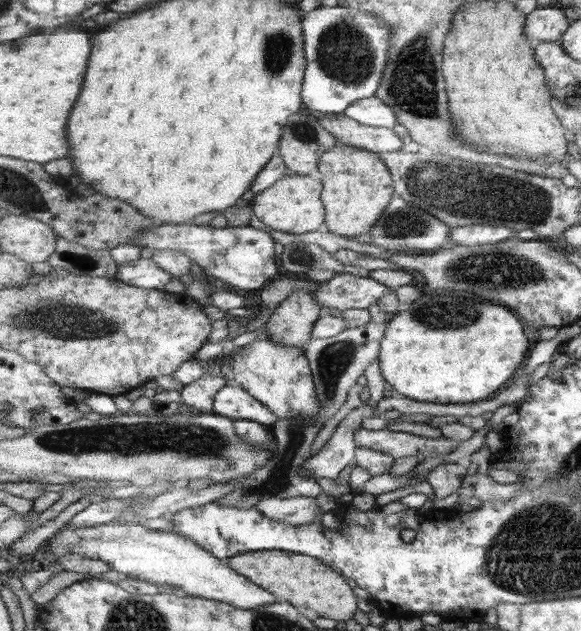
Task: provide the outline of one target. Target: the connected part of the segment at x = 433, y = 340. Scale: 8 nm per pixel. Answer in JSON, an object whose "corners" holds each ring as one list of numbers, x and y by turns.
{"corners":[[422,290,418,299,388,323,378,359,380,371,401,395,417,401,455,404,487,400,519,373,517,369,531,349,525,326,509,307,475,303,453,295,431,295]]}

